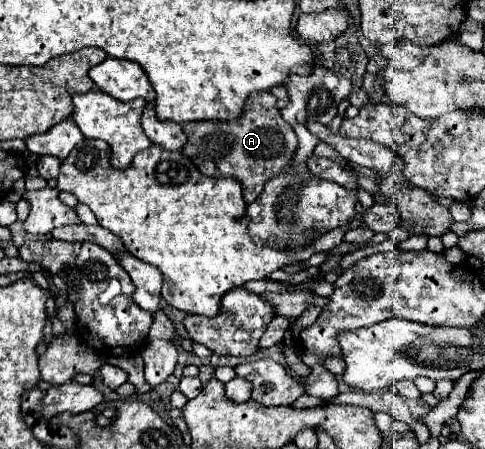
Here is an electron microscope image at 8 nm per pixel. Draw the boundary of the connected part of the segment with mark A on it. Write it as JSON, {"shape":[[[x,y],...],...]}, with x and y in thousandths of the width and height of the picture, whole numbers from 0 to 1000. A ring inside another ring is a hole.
{"shape":[[[528,205],[511,214],[503,232],[503,254],[474,272],[412,267],[412,272],[384,272],[375,285],[388,303],[388,316],[371,339],[400,361],[412,388],[429,396],[491,401],[499,410],[499,437],[507,454],[520,454],[536,437],[548,401],[569,392],[569,383],[586,383],[602,365],[614,325],[614,307],[602,281],[581,267],[577,245],[569,241],[569,218],[557,205]]]}

